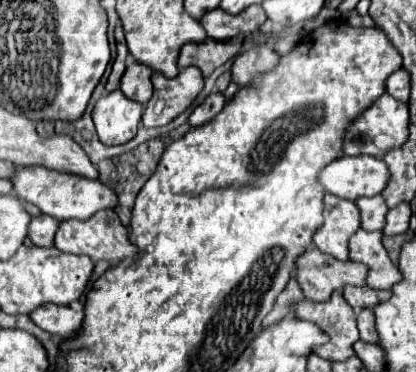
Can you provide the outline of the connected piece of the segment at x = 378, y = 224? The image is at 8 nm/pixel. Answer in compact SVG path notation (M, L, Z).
M382 194L372 198L358 198L356 200L360 214L362 214L362 228L364 230L384 230L384 220L388 214L388 206L384 204Z

